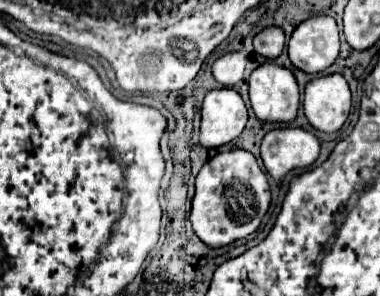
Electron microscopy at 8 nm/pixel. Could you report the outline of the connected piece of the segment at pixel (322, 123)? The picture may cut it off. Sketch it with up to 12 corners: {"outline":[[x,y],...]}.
{"outline":[[340,73],[316,75],[302,101],[310,125],[338,131],[350,113]]}

